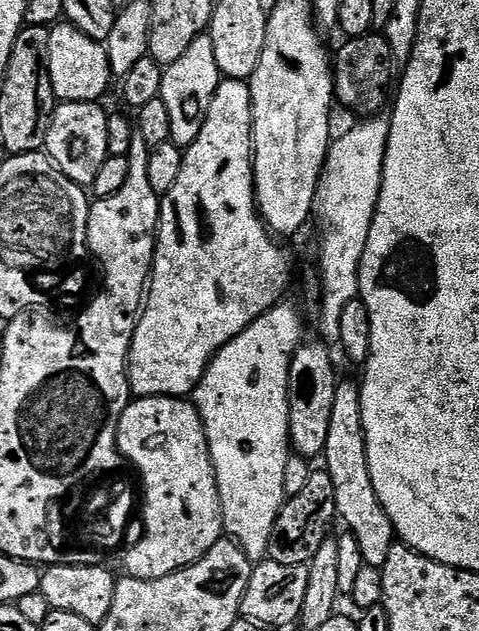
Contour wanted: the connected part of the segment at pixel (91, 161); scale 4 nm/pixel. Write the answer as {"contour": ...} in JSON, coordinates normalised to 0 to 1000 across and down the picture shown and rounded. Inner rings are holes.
{"contour":[[[123,163],[113,174],[109,200],[100,200],[94,242],[119,260],[123,269],[150,288],[173,295],[194,293],[196,284],[217,263],[225,238],[225,177],[211,163],[142,165]]]}

